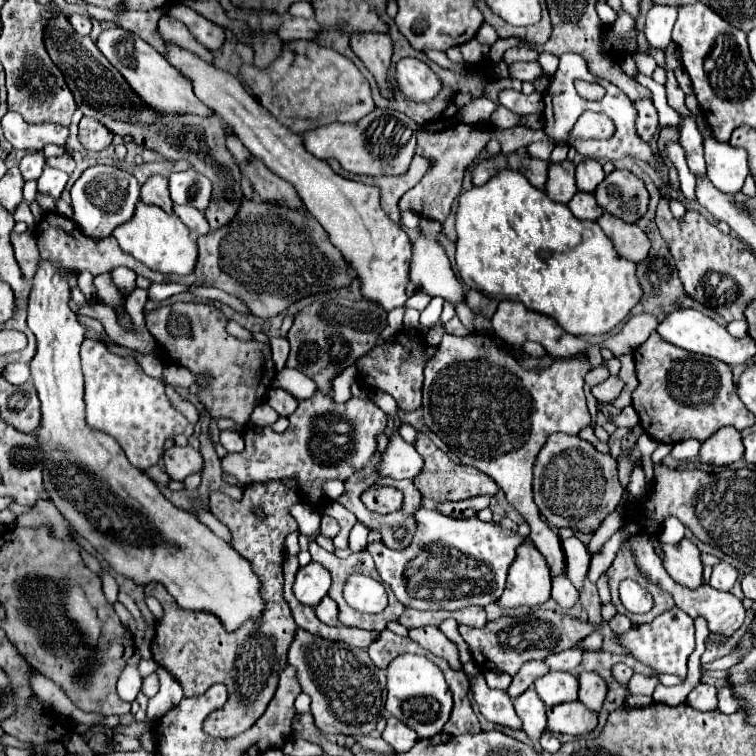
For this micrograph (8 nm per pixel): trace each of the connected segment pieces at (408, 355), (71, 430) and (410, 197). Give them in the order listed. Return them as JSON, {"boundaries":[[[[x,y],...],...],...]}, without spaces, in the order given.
{"boundaries":[[[[399,333],[393,343],[389,345],[377,345],[373,351],[369,351],[365,357],[359,359],[359,375],[371,389],[381,389],[389,393],[397,405],[405,411],[415,411],[421,407],[421,385],[423,385],[423,367],[425,367],[425,355],[423,355],[423,339],[411,337],[405,333]]],[[[39,261],[29,293],[29,315],[27,325],[37,337],[37,355],[31,361],[31,379],[41,399],[41,429],[37,431],[39,443],[43,445],[47,467],[43,469],[43,485],[51,495],[53,505],[71,523],[71,527],[83,535],[107,561],[109,565],[131,577],[137,585],[149,585],[153,581],[165,585],[183,609],[209,611],[221,619],[227,631],[241,627],[243,621],[261,615],[265,601],[259,593],[259,579],[253,573],[247,559],[243,559],[229,543],[211,533],[193,513],[177,509],[167,501],[159,487],[137,467],[133,467],[119,443],[97,429],[91,429],[85,421],[83,403],[83,375],[79,363],[79,347],[83,343],[85,325],[79,325],[77,315],[69,307],[71,287],[65,281],[67,271],[57,261]]],[[[457,123],[457,125],[437,131],[437,133],[419,131],[415,153],[429,159],[429,169],[423,175],[423,179],[401,197],[399,209],[413,211],[417,215],[421,215],[421,209],[423,209],[423,217],[443,223],[451,211],[453,199],[461,193],[461,181],[463,181],[467,165],[473,161],[473,157],[477,157],[481,153],[481,149],[491,139],[495,139],[493,131],[497,131],[497,129],[491,129],[485,125],[467,125],[467,123]]]]}

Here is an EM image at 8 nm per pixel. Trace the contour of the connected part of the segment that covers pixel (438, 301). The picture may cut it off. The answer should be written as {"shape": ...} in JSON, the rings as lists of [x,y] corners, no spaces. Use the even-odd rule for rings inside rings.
{"shape":[[[433,297],[431,303],[421,311],[421,325],[423,327],[433,327],[439,321],[443,309],[443,299],[441,297]]]}

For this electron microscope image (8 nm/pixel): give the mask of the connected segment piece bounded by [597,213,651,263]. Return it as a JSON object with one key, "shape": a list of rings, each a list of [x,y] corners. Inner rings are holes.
{"shape":[[[603,213],[599,219],[597,219],[599,227],[605,231],[605,235],[613,241],[617,253],[633,263],[641,263],[647,253],[649,253],[649,237],[633,223],[625,223],[609,213]]]}

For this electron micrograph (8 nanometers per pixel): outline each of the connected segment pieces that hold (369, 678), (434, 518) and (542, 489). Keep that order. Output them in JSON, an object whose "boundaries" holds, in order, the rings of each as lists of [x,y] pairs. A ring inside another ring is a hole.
{"boundaries":[[[[297,629],[293,645],[289,647],[289,665],[297,669],[303,693],[311,697],[311,713],[315,725],[327,735],[369,735],[377,721],[383,719],[387,699],[385,671],[377,669],[365,649],[353,649],[345,643],[327,641]]],[[[419,509],[415,517],[417,533],[407,549],[391,551],[381,541],[367,547],[381,579],[393,589],[395,597],[405,607],[419,611],[451,611],[465,605],[485,607],[495,603],[505,589],[507,569],[515,559],[515,551],[527,539],[497,523],[483,523],[477,517],[455,519],[427,509]]],[[[553,433],[537,455],[533,467],[533,499],[541,517],[551,527],[571,527],[577,533],[593,533],[603,519],[615,511],[623,497],[623,487],[617,479],[617,461],[609,453],[599,453],[591,443],[565,433]]]]}

